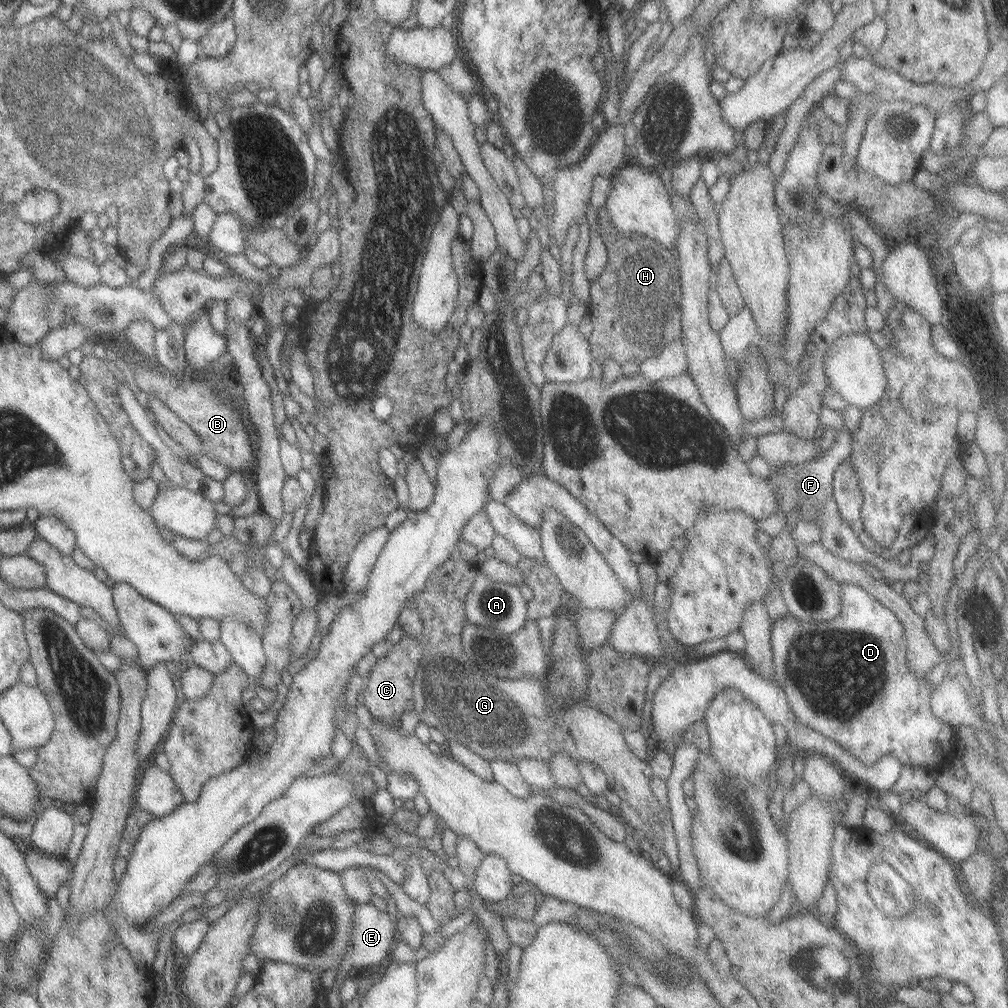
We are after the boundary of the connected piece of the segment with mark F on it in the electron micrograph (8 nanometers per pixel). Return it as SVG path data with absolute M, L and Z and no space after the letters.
M849 430L836 432L835 442L827 449L825 455L817 456L801 465L774 468L772 469L773 474L765 479L765 482L776 493L780 510L785 516L787 513L794 511L794 506L798 506L798 520L803 519L817 523L820 532L818 542L832 556L843 561L849 561L849 563L868 563L871 567L877 568L882 573L883 578L891 579L898 574L897 567L893 564L892 559L887 558L885 554L870 553L861 545L852 528L849 528L847 523L842 521L831 496L832 475L850 453L851 432Z

